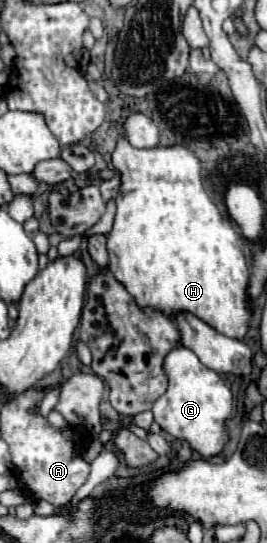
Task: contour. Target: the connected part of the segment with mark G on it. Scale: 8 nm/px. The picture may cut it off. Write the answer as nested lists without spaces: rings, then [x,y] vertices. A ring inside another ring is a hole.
[[[177,346],[163,360],[163,370],[167,374],[167,392],[153,404],[155,422],[173,438],[187,440],[193,450],[197,450],[203,458],[217,456],[227,444],[225,420],[233,410],[233,394],[227,388],[221,374],[203,366],[191,350],[185,346]]]

